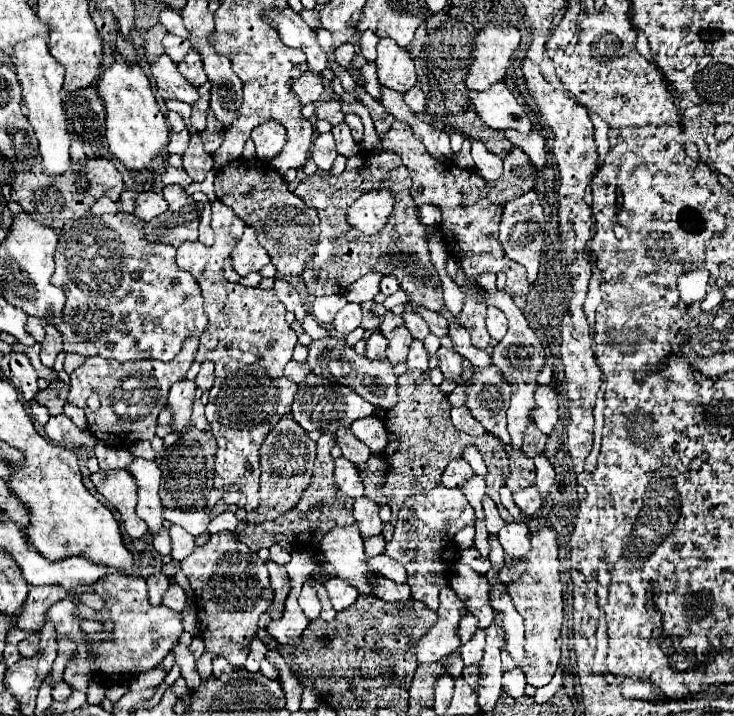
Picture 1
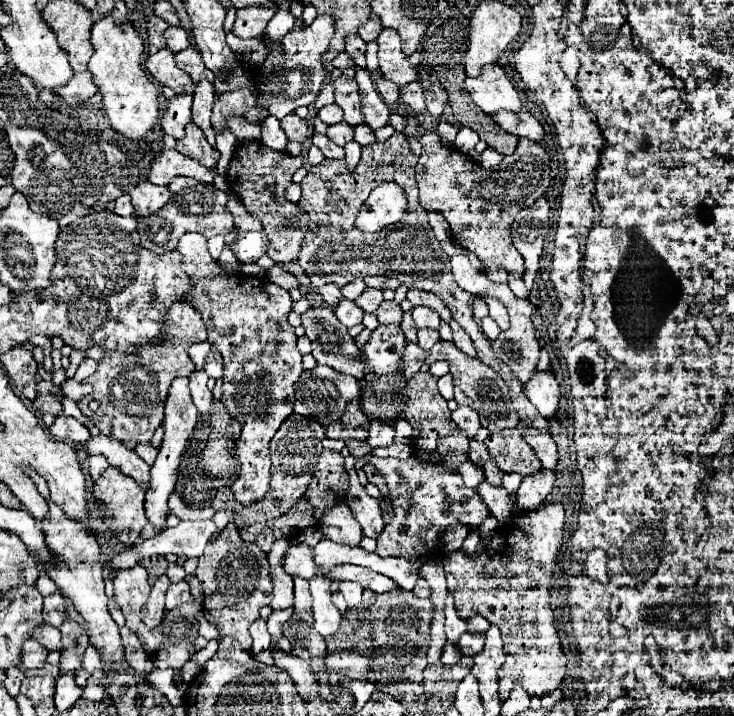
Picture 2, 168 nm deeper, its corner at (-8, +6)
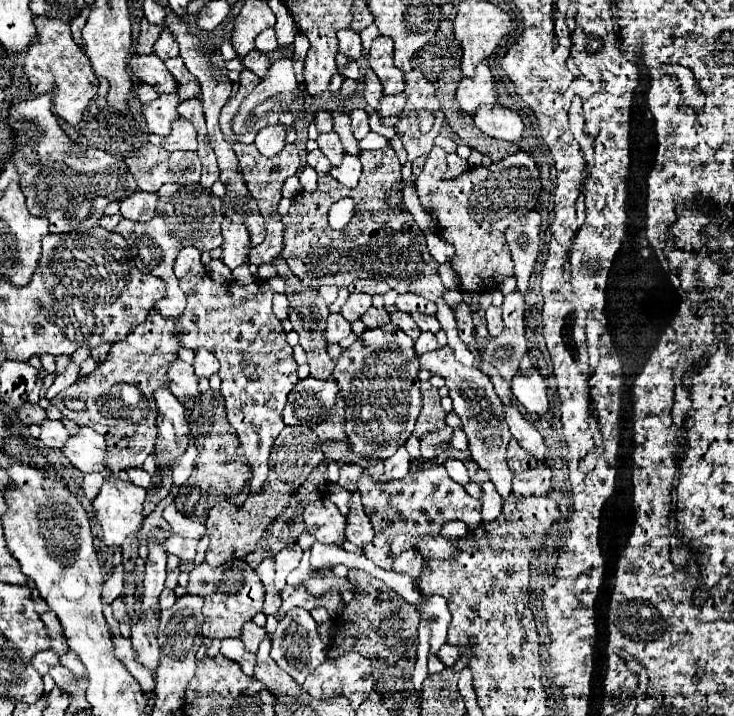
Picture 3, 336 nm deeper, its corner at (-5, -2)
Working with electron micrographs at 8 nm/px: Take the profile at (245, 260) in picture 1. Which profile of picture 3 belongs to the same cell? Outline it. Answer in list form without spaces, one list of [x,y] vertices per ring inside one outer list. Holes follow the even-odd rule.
[[[224,216],[222,220],[222,262],[234,270],[242,264],[248,262],[248,252],[250,252],[250,232],[244,224],[236,224],[232,222],[228,216]]]

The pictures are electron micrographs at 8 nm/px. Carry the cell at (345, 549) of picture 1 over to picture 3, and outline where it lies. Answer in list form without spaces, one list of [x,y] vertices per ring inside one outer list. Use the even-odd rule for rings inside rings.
[[[318,500],[304,510],[304,522],[312,536],[322,544],[346,542],[346,516],[330,502]]]

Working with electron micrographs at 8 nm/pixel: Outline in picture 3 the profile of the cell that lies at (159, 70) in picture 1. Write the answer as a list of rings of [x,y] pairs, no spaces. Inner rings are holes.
[[[134,54],[130,58],[130,70],[140,82],[154,86],[160,94],[178,92],[178,82],[174,80],[174,76],[168,72],[164,62],[156,54],[146,54],[146,56]]]

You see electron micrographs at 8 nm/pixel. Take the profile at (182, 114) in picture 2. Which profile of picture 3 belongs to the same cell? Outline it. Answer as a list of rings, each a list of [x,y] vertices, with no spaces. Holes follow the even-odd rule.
[[[160,94],[160,98],[156,98],[154,102],[142,108],[148,130],[152,134],[158,134],[162,138],[170,134],[170,124],[178,118],[178,112],[176,112],[178,102],[180,102],[178,94]]]

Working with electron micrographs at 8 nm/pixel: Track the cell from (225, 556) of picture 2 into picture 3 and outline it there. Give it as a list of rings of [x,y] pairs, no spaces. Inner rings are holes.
[[[228,560],[222,566],[208,566],[206,562],[198,564],[190,572],[190,580],[186,586],[188,594],[198,594],[204,598],[202,614],[204,614],[204,636],[208,638],[240,638],[242,626],[250,622],[264,606],[264,592],[262,582],[256,570],[246,560]]]

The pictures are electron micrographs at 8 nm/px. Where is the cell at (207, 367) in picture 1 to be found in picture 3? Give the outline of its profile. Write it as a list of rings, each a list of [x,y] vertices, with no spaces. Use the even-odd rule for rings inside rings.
[[[198,348],[196,350],[196,360],[194,360],[194,370],[198,372],[198,376],[210,378],[212,374],[218,372],[218,360],[212,352],[208,352],[206,348]]]

